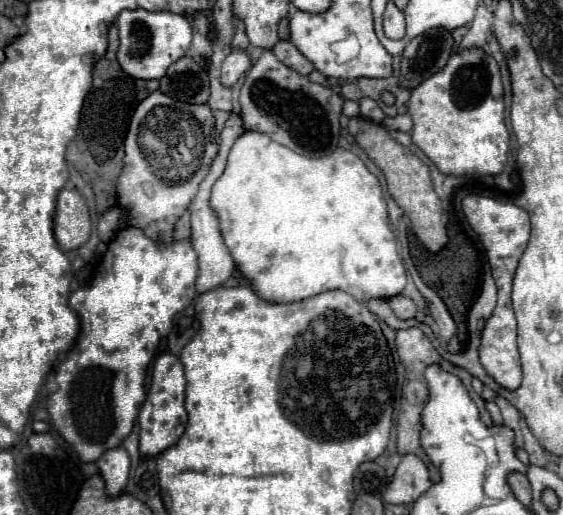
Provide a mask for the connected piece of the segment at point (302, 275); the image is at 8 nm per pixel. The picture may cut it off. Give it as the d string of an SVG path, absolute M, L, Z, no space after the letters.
M244 131L236 139L234 147L228 153L228 163L226 163L226 169L224 169L222 177L212 187L210 207L214 209L214 213L220 221L220 233L222 233L222 239L224 239L224 243L226 243L230 255L232 255L232 259L234 259L236 269L242 273L244 279L250 281L250 287L254 289L254 293L268 303L294 303L294 301L302 301L302 299L308 299L312 295L318 295L318 293L324 293L324 291L330 291L330 289L346 291L346 293L354 295L354 299L366 303L370 299L390 299L394 295L400 295L404 285L406 285L406 269L404 269L402 259L398 257L398 251L396 251L394 233L392 233L390 223L388 223L388 211L386 211L386 203L384 203L384 197L382 197L380 181L348 149L338 147L336 151L332 151L332 155L304 157L304 155L298 155L292 149L272 141L264 133Z

